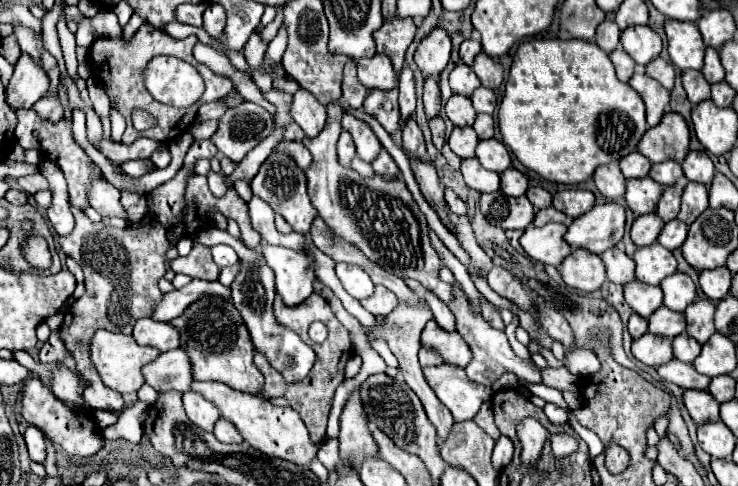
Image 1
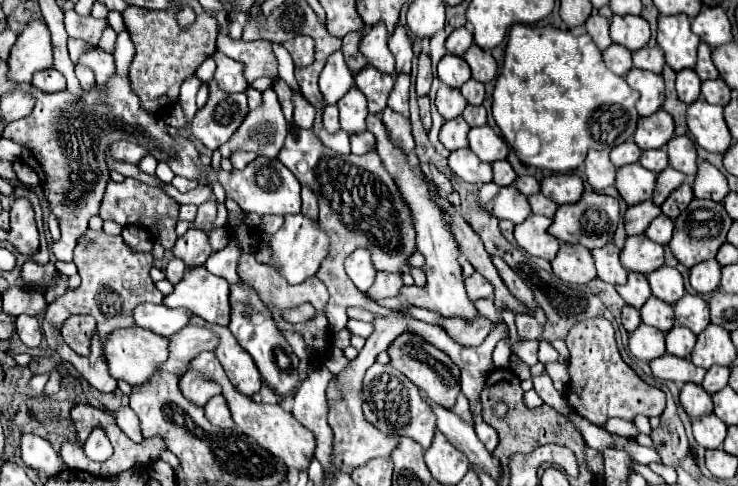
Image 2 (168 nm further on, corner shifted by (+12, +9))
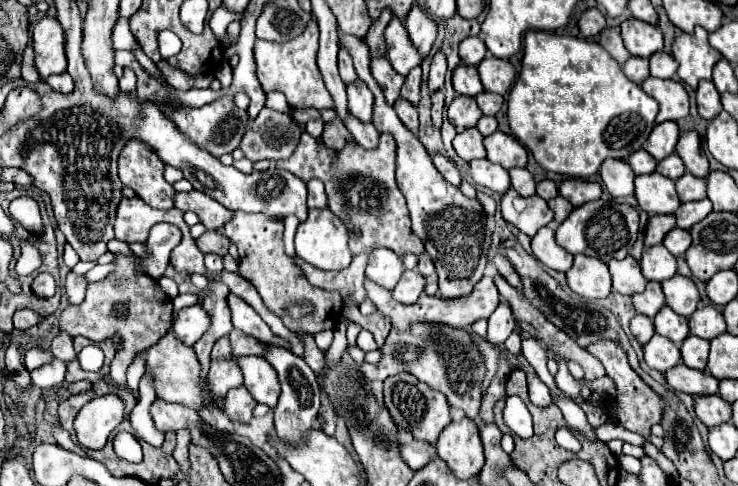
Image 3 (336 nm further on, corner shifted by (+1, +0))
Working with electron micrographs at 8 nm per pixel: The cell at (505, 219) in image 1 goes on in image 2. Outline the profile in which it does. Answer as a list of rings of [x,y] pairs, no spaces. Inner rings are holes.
[[[484,183],[478,191],[478,203],[490,215],[508,219],[512,223],[522,223],[530,215],[528,197],[522,195],[514,185],[500,187],[496,183]]]

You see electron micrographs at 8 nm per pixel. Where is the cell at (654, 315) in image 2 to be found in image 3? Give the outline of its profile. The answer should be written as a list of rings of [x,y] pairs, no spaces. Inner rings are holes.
[[[663,306],[655,316],[655,332],[661,336],[667,336],[673,344],[681,346],[681,342],[689,336],[687,318],[675,314],[669,306]]]

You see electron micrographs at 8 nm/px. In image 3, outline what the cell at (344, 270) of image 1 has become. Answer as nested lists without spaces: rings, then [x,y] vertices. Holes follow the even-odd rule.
[[[375,248],[369,256],[365,274],[379,286],[393,290],[403,274],[403,270],[405,270],[403,262],[395,252],[391,252],[389,248]]]

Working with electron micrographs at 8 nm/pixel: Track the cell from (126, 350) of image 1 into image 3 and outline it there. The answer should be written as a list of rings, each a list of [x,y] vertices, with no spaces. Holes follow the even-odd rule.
[[[167,332],[157,344],[153,344],[147,350],[145,360],[147,360],[147,368],[151,368],[155,376],[155,394],[165,402],[179,402],[193,410],[199,410],[205,404],[215,404],[217,408],[223,410],[223,400],[211,396],[211,390],[207,388],[207,380],[201,378],[201,364],[193,348],[185,346],[173,332]]]

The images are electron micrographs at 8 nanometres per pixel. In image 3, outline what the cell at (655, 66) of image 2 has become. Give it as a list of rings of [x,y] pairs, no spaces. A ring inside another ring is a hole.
[[[655,52],[649,58],[649,64],[651,64],[651,76],[655,78],[673,78],[677,72],[677,62],[673,60],[671,54],[665,52]]]

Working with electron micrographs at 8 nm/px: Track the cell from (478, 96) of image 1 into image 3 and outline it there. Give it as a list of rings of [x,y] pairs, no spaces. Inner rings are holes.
[[[481,92],[481,94],[475,96],[475,102],[479,104],[483,114],[495,116],[503,106],[503,96],[501,94],[493,94],[493,92]]]

